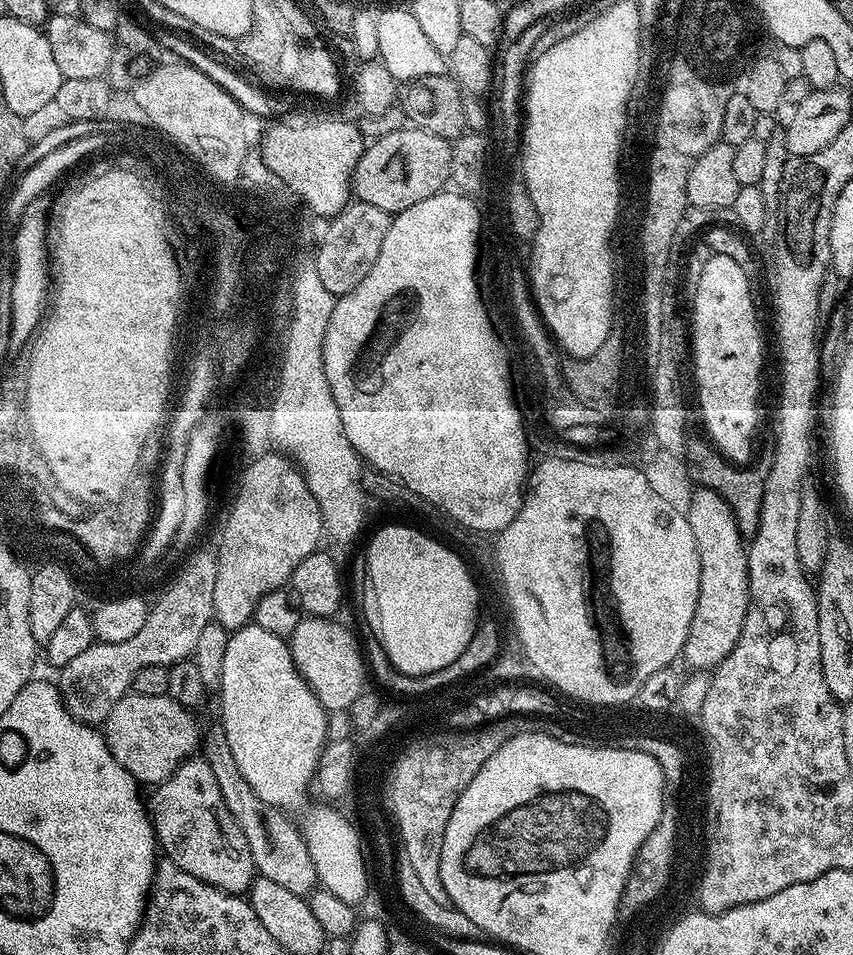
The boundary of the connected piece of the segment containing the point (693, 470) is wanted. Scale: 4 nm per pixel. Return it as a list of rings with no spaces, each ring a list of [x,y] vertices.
[[[695,445],[686,450],[684,460],[691,483],[714,490],[714,494],[718,494],[722,502],[730,506],[730,514],[734,514],[734,522],[738,526],[740,535],[745,538],[755,536],[762,514],[762,494],[766,486],[766,474],[770,474],[771,459],[764,458],[760,461],[757,459],[747,466],[737,466],[727,456],[720,455],[719,451]]]

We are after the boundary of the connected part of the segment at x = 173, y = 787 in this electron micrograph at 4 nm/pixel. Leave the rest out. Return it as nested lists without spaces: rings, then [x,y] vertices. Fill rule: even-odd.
[[[189,758],[181,764],[170,778],[151,789],[152,800],[147,801],[148,815],[152,817],[152,829],[156,831],[156,842],[159,851],[174,866],[186,870],[186,874],[194,874],[202,882],[224,892],[237,894],[247,893],[252,881],[258,873],[254,866],[254,858],[250,858],[250,846],[246,842],[242,830],[238,830],[238,822],[234,822],[234,814],[226,810],[226,798],[222,798],[222,790],[218,786],[218,778],[210,771],[210,766],[202,758]]]

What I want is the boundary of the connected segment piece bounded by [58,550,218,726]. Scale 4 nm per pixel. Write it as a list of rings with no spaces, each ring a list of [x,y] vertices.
[[[196,552],[176,572],[172,585],[150,604],[150,612],[146,622],[142,622],[142,630],[126,642],[106,642],[101,644],[93,642],[82,654],[78,654],[71,662],[66,662],[64,668],[59,669],[58,687],[60,698],[63,700],[66,710],[78,722],[93,726],[103,725],[104,719],[110,714],[114,705],[129,695],[130,689],[135,685],[136,676],[142,670],[150,666],[162,666],[168,668],[179,660],[187,660],[195,653],[198,646],[198,638],[202,635],[202,629],[207,624],[213,623],[212,607],[214,606],[214,578],[218,578],[218,566],[216,565],[216,552]]]

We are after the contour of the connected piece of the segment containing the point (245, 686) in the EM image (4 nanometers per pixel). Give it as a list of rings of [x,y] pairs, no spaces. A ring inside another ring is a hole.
[[[254,622],[235,629],[226,642],[218,691],[220,720],[224,723],[222,735],[230,746],[230,754],[234,754],[238,762],[238,770],[242,770],[242,778],[250,782],[254,794],[258,794],[262,802],[270,802],[281,810],[292,810],[295,804],[303,802],[308,787],[313,787],[316,765],[320,763],[320,753],[326,743],[328,713],[294,666],[289,641],[270,634],[270,630],[262,630],[262,626]]]

